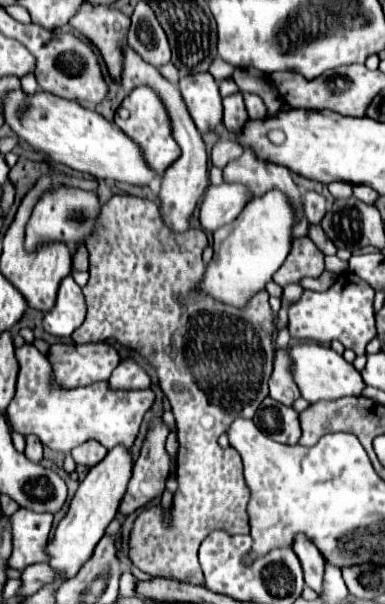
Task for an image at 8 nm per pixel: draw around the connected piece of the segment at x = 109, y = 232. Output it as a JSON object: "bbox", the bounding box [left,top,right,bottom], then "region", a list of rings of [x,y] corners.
{"bbox":[72,196,274,584],"region":[[[112,196],[100,210],[96,226],[92,230],[92,234],[84,240],[86,248],[90,252],[90,280],[88,284],[82,288],[84,298],[86,298],[86,320],[82,322],[82,326],[72,334],[72,340],[76,344],[86,344],[86,342],[106,342],[106,340],[116,340],[118,344],[140,352],[140,356],[156,370],[158,376],[158,384],[162,388],[162,392],[166,394],[166,398],[170,400],[174,418],[176,418],[176,428],[178,428],[178,442],[180,442],[180,450],[178,450],[178,458],[176,458],[176,478],[178,478],[178,490],[172,498],[172,526],[168,528],[162,522],[162,508],[160,506],[152,506],[140,512],[140,516],[134,522],[132,534],[130,534],[130,562],[140,568],[142,572],[148,572],[152,576],[164,576],[164,578],[178,578],[190,584],[204,584],[202,572],[200,572],[200,564],[198,564],[198,548],[202,544],[202,540],[212,532],[212,530],[226,530],[228,534],[250,534],[250,522],[248,522],[248,500],[250,500],[250,490],[246,486],[246,480],[242,476],[242,460],[240,454],[236,454],[236,450],[222,450],[218,446],[218,436],[222,432],[228,430],[228,426],[232,424],[234,418],[242,416],[242,418],[252,418],[254,412],[258,410],[260,402],[268,396],[268,380],[272,374],[272,360],[274,360],[274,352],[272,352],[272,342],[270,342],[270,334],[272,334],[272,310],[268,304],[268,292],[260,290],[256,292],[246,306],[242,308],[234,308],[228,306],[224,302],[218,302],[214,298],[208,296],[194,296],[194,292],[198,292],[200,282],[204,278],[206,272],[206,264],[202,260],[202,252],[208,246],[208,238],[200,228],[190,228],[184,234],[168,234],[168,230],[164,230],[164,224],[160,222],[160,212],[158,212],[158,204],[144,200],[144,198],[136,198],[136,196]]]}

